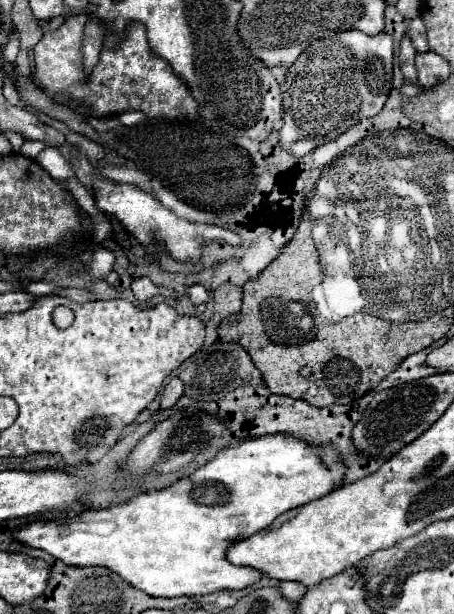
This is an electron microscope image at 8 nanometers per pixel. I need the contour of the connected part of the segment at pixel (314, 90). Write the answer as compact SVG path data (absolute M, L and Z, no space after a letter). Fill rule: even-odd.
M348 30L312 42L286 74L282 88L284 124L278 132L280 146L301 158L360 120L376 116L384 108L392 88L392 66L394 42L390 34L366 36L360 30ZM378 74L384 74L384 80Z

